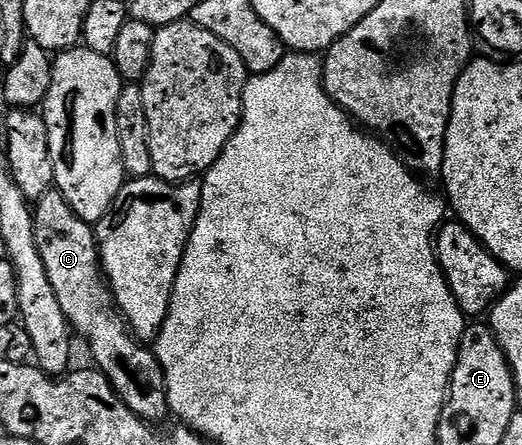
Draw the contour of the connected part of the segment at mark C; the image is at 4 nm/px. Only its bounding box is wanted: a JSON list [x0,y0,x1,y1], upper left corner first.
[32,188,172,424]

